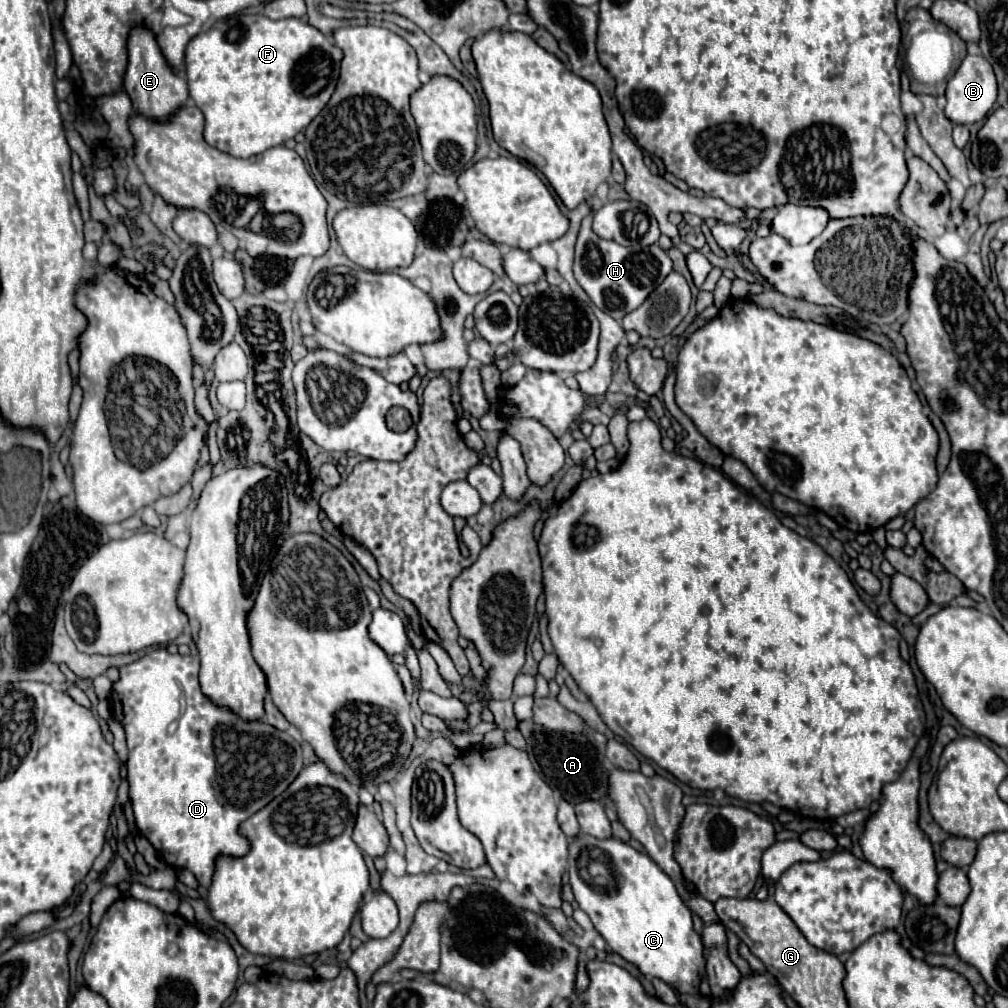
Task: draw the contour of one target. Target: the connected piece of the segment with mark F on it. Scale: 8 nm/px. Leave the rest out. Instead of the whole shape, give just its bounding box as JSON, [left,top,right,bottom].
[185,13,343,157]

